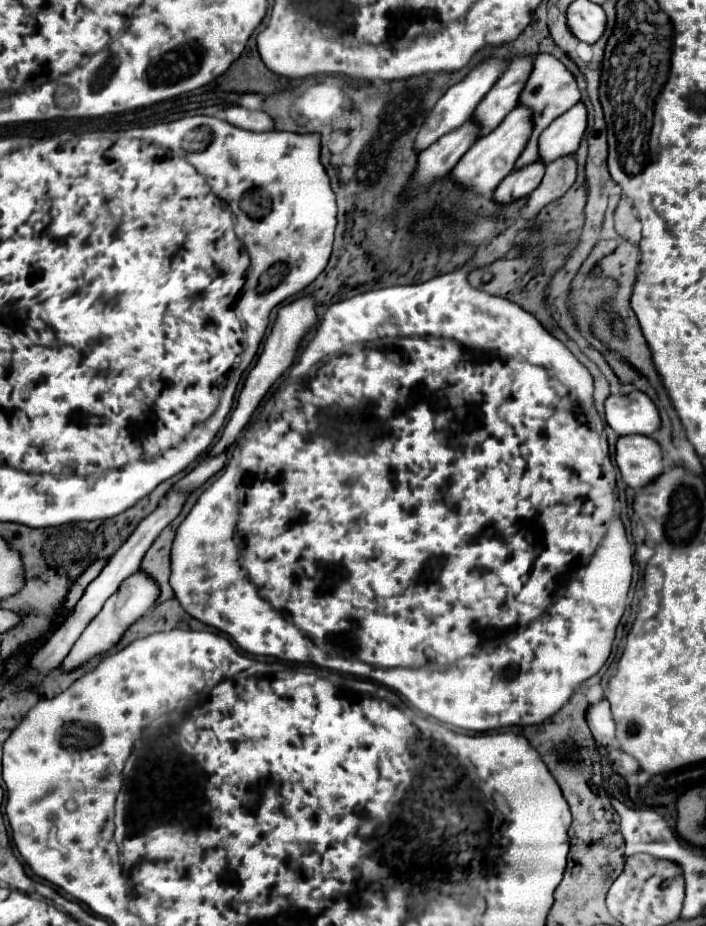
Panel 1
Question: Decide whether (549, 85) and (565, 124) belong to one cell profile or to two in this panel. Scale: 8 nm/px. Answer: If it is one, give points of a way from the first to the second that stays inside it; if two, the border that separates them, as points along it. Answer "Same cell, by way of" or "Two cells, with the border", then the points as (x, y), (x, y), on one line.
Two cells, with the border (539, 158), (540, 135), (552, 124), (552, 121), (555, 121), (560, 115), (566, 113), (568, 109), (571, 109), (581, 100)

